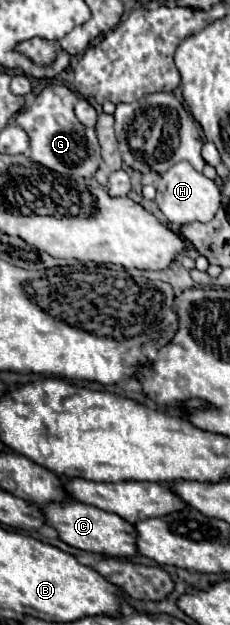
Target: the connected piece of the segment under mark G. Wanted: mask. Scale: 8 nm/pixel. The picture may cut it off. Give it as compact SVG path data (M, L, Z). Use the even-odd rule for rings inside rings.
M48 85L36 95L28 109L16 113L16 123L28 133L30 139L30 161L40 163L62 175L92 177L100 163L100 145L94 133L90 133L74 115L74 105L78 97L64 85Z

